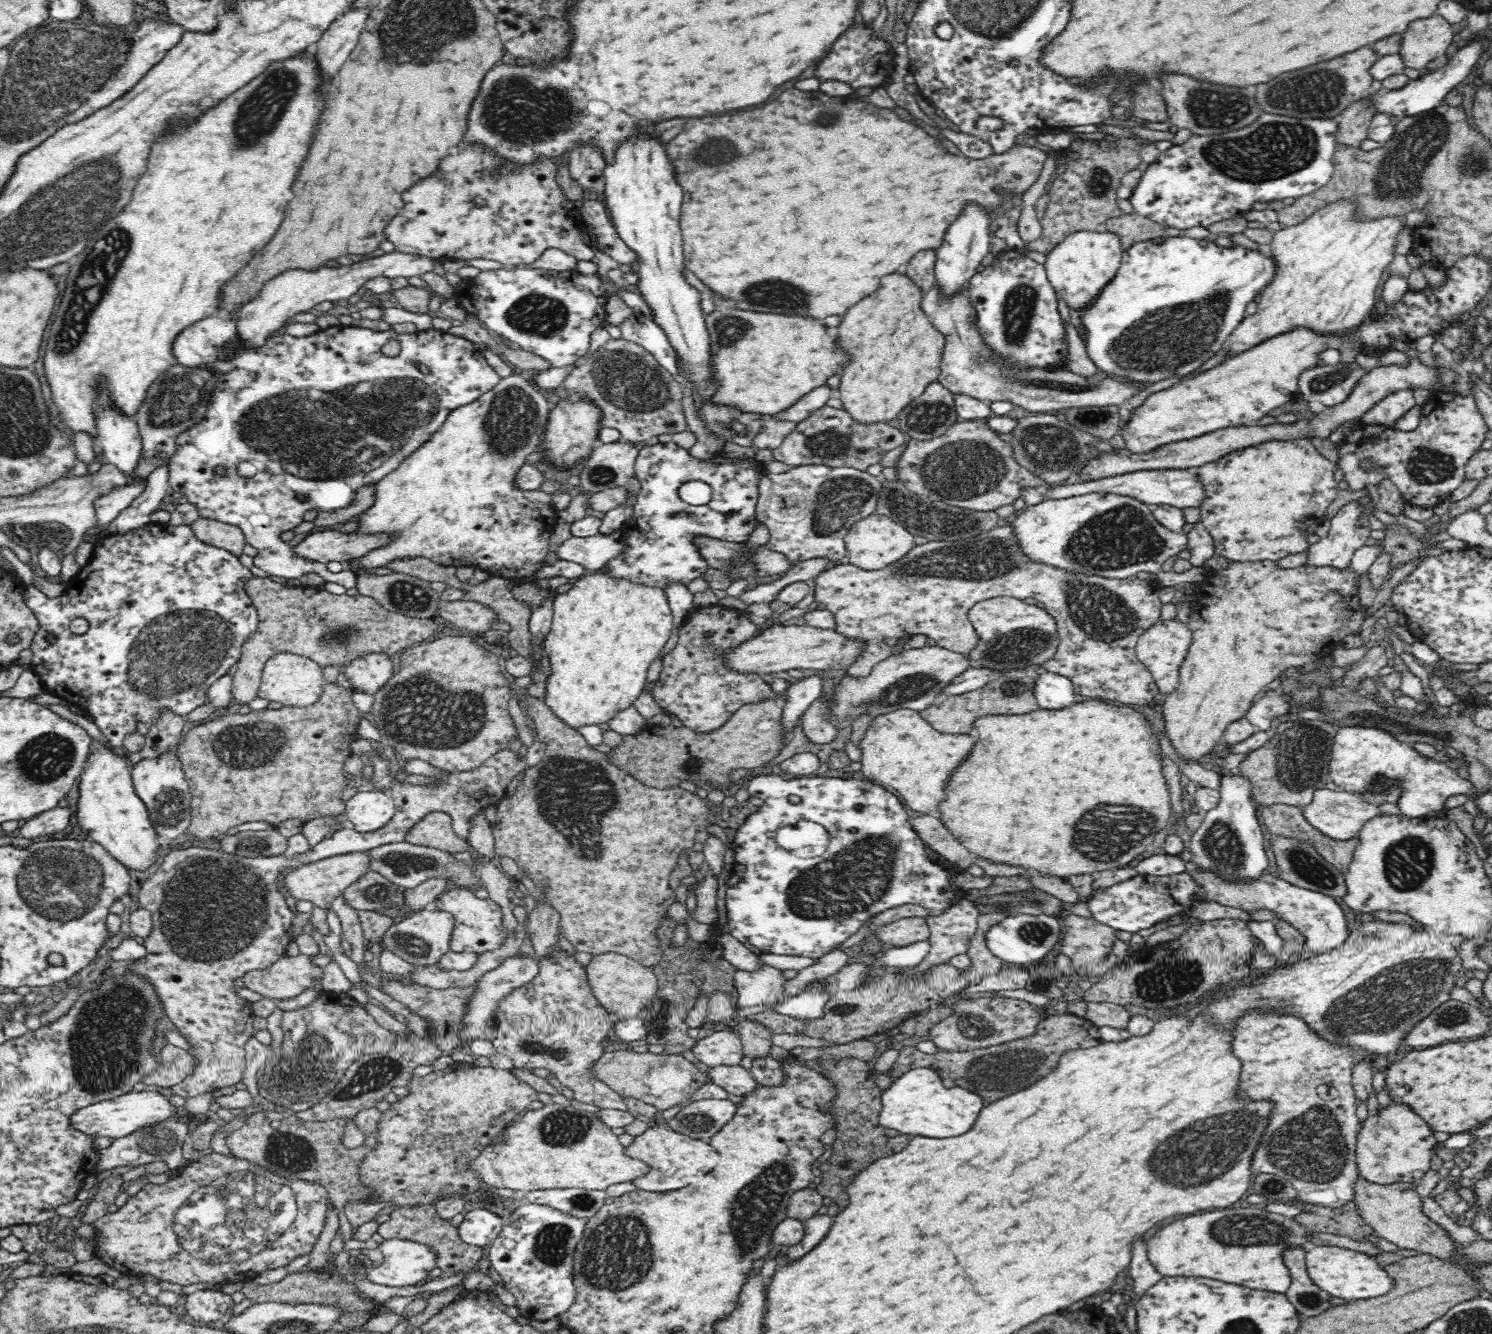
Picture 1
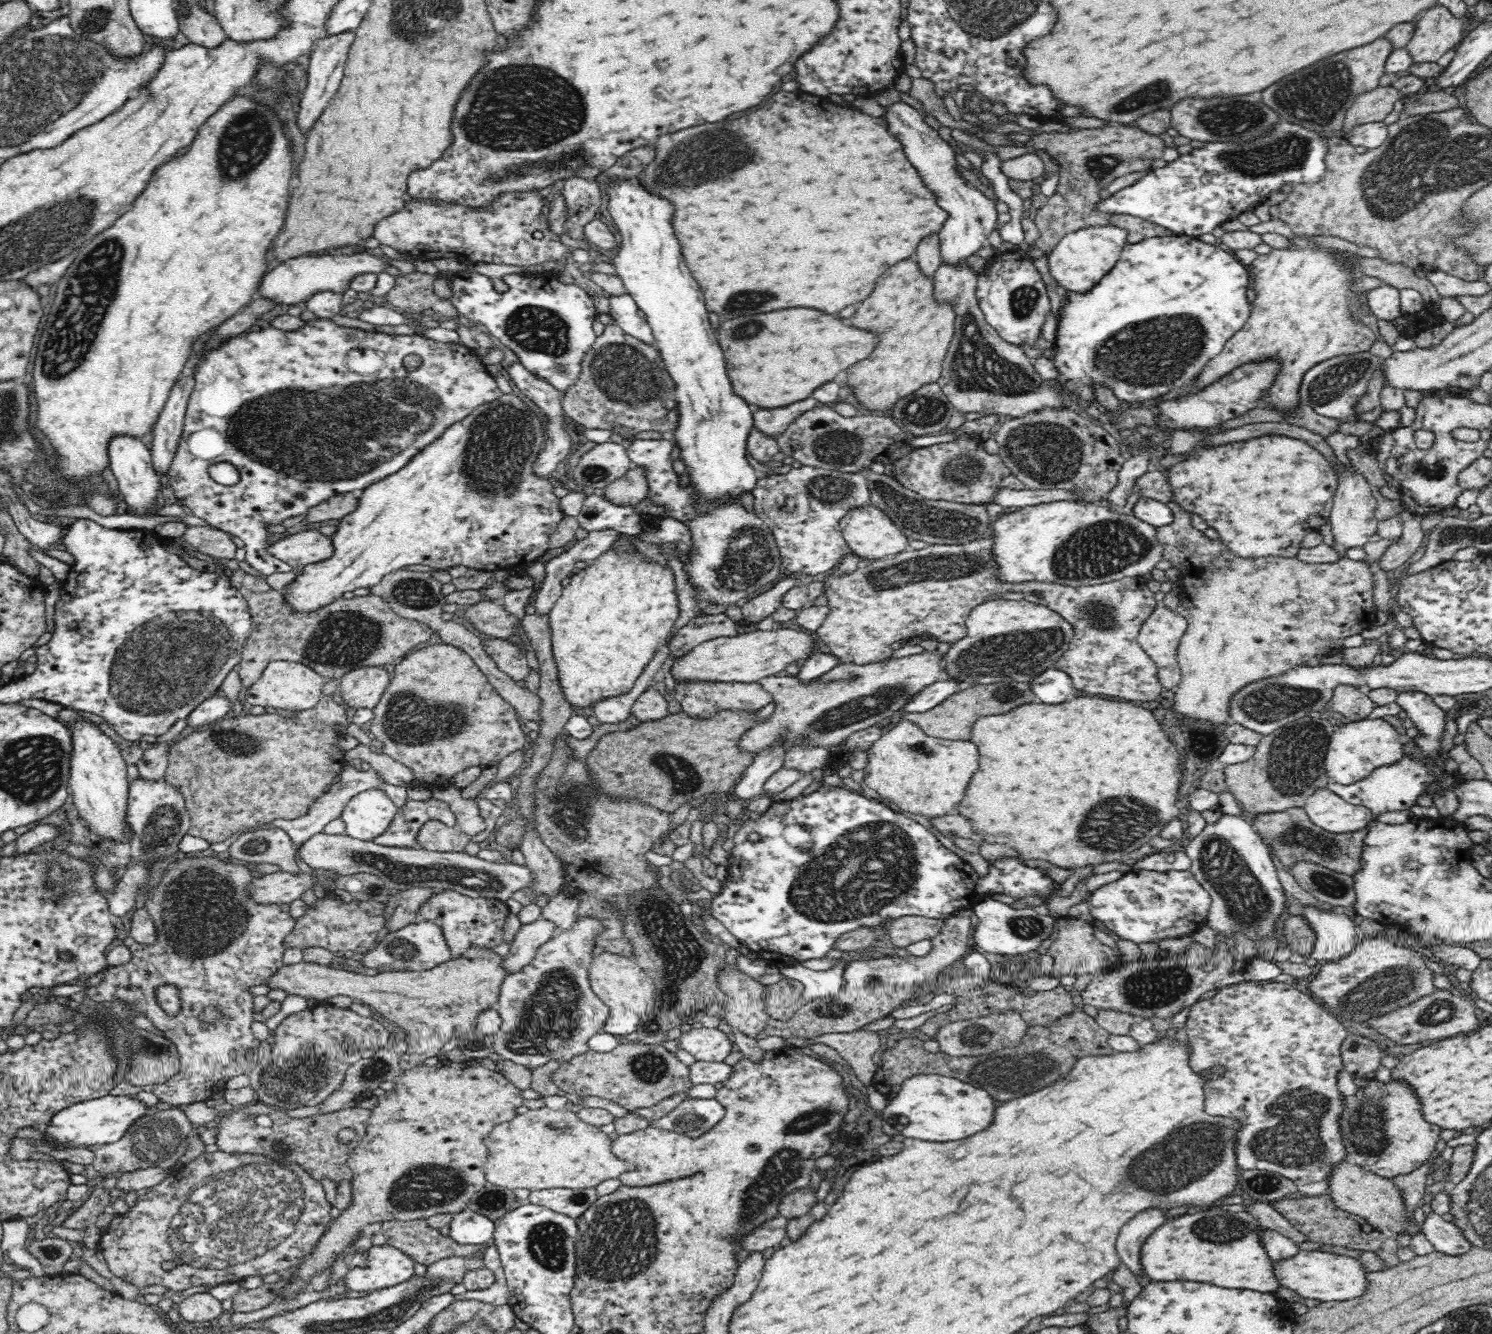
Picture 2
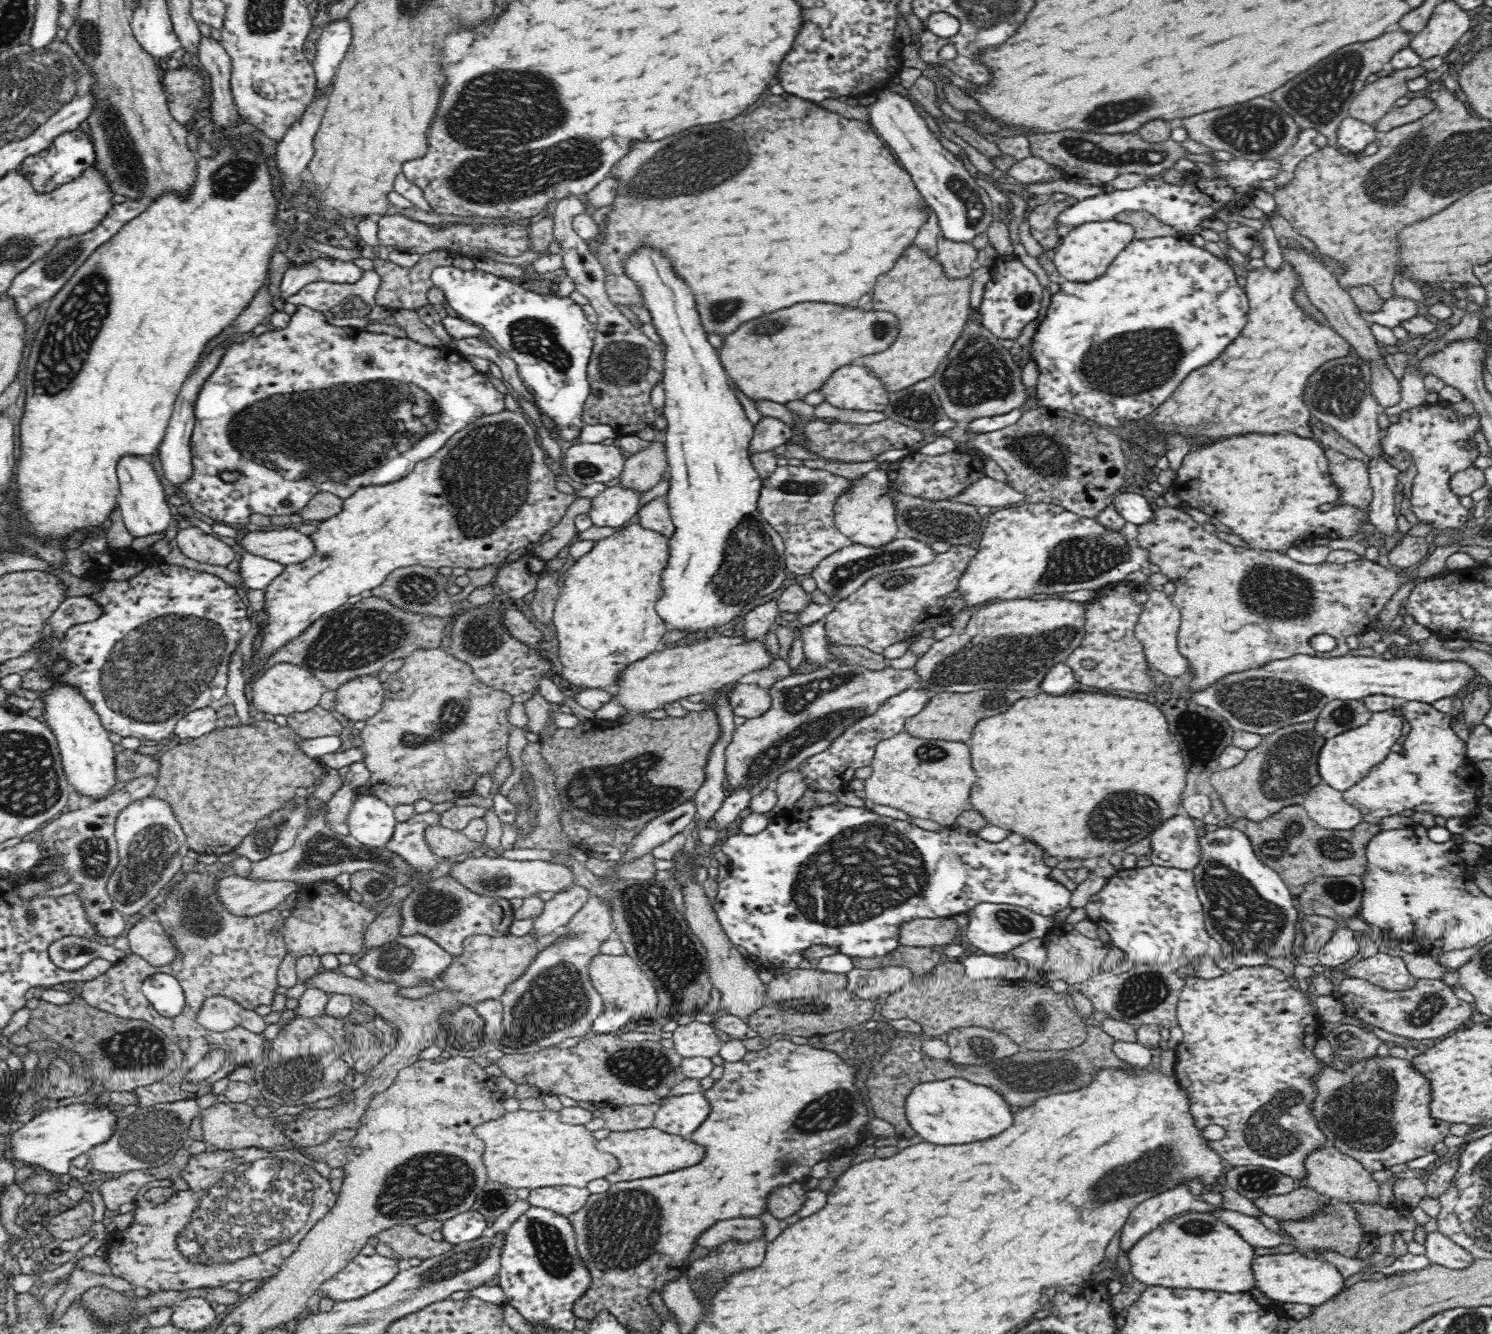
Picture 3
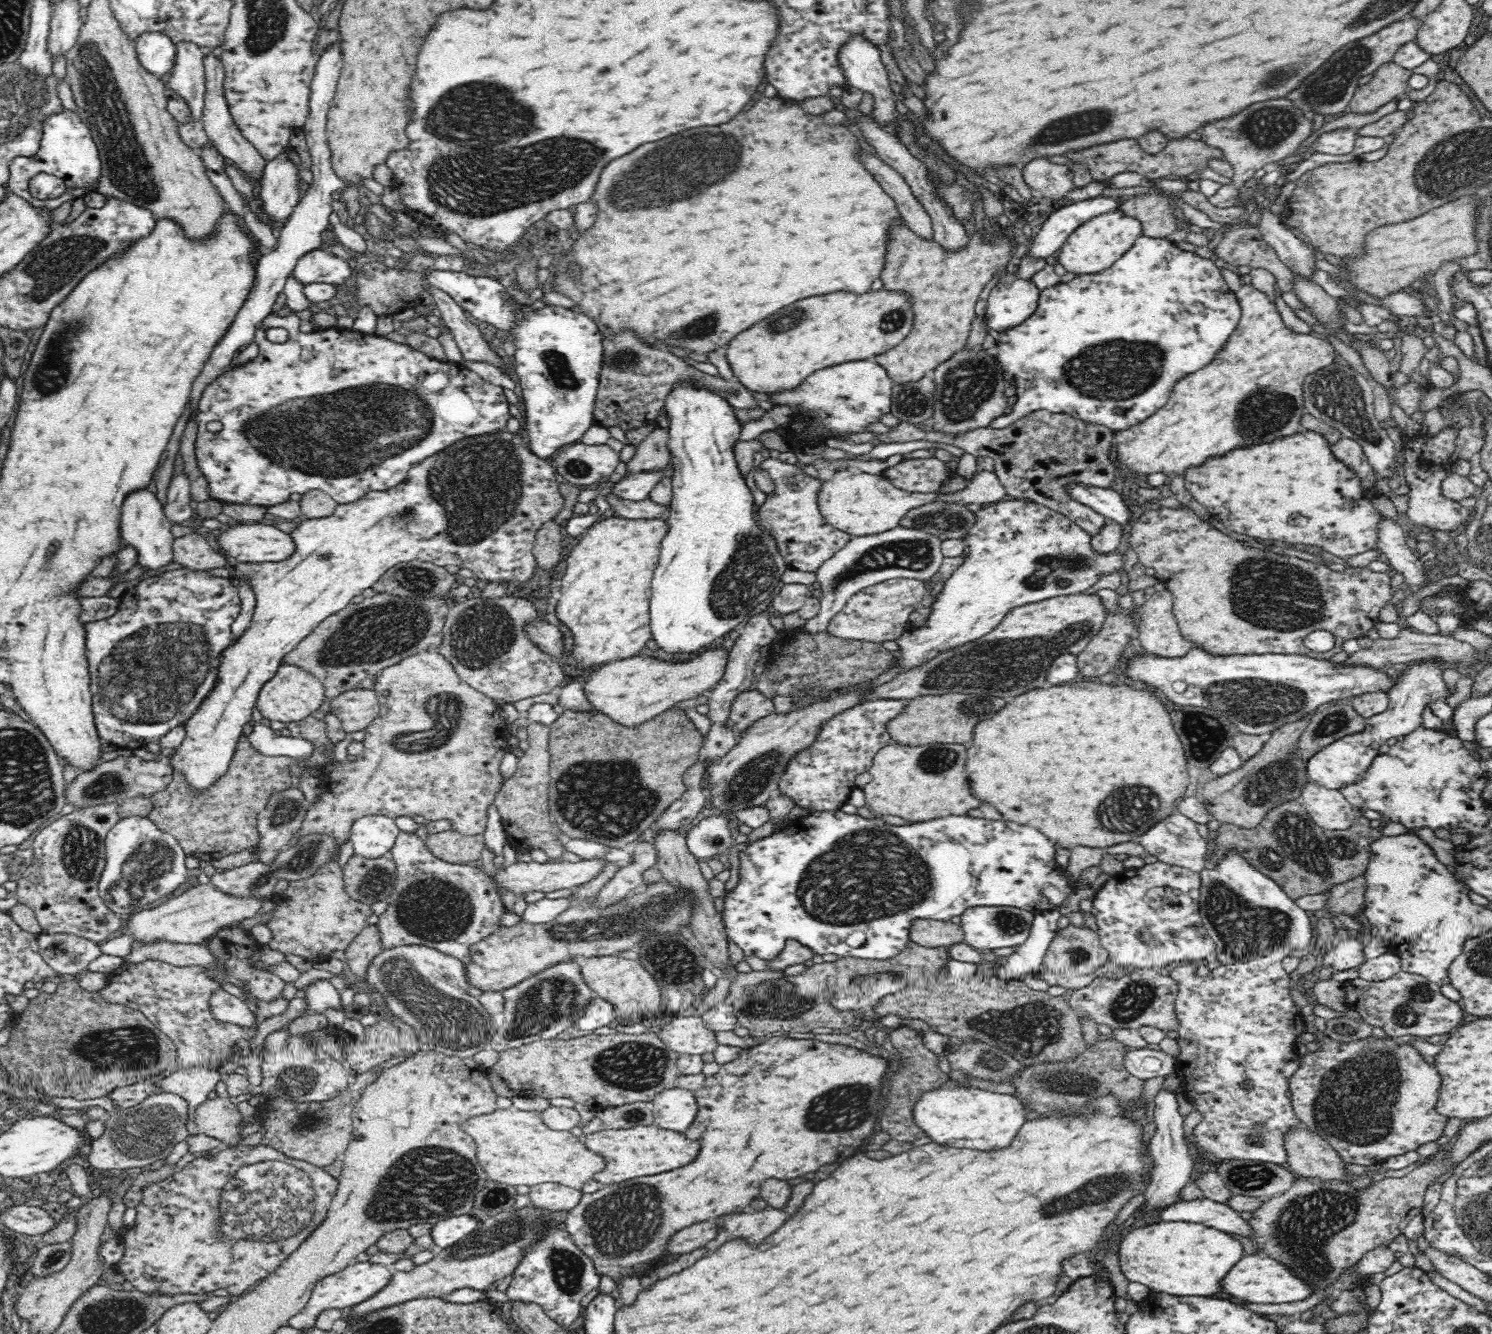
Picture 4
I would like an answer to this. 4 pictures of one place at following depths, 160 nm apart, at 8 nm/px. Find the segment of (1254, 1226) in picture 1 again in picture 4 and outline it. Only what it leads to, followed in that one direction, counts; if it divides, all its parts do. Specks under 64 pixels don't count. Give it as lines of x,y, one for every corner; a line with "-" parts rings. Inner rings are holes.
1160,1221
1132,1229
1130,1234
1126,1234
1120,1240
1117,1253
1120,1270
1129,1282
1138,1282
1148,1286
1152,1291
1165,1292
1177,1297
1209,1297
1220,1292
1222,1278
1242,1258
1242,1249
1238,1240
1216,1228
1193,1222

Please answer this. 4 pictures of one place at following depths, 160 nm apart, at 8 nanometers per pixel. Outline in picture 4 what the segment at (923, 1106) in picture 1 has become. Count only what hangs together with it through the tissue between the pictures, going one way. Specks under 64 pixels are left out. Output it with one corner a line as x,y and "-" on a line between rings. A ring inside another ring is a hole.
945,1078
945,1081
942,1086
940,1086
940,1088
926,1091
915,1102
915,1106
913,1108
913,1120
923,1130
923,1132
927,1134
927,1136
930,1136
930,1138
932,1138
934,1143
956,1146
956,1148
972,1148
972,1150
984,1150
984,1152
990,1152
990,1150
1000,1150
1000,1148
1006,1148
1006,1146
1010,1146
1010,1142
1012,1142
1012,1140
1016,1138
1016,1134
1018,1134
1018,1130
1020,1130
1022,1124
1024,1124
1024,1122
1026,1122
1029,1117
1035,1116
1025,1106
1025,1104
1022,1104
1022,1101
1014,1095
1000,1094
998,1092
991,1092
985,1089
979,1089
978,1087
960,1087
960,1085
964,1084
965,1083
958,1082
958,1085
956,1085
954,1081

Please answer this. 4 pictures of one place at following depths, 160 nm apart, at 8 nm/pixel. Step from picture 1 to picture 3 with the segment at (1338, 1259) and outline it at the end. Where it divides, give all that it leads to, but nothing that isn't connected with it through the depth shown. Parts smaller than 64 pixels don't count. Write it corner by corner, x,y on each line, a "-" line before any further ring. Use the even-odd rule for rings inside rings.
1296,1252
1255,1256
1250,1269
1254,1275
1254,1288
1273,1302
1309,1304
1312,1307
1320,1306
1335,1297
1342,1290
1345,1281
1334,1265
1322,1258
1304,1257

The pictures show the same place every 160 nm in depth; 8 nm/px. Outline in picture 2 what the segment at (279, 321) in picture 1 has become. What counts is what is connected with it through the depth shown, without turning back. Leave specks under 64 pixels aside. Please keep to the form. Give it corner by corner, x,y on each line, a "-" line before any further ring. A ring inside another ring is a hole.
370,251
348,256
298,256
298,258
286,260
284,264
268,272
262,279
256,296
265,296
273,300
272,305
298,304
298,302
308,300
312,294
320,290
346,292
354,276
368,274
368,272
378,274
378,272
383,272
386,265
380,258
371,255

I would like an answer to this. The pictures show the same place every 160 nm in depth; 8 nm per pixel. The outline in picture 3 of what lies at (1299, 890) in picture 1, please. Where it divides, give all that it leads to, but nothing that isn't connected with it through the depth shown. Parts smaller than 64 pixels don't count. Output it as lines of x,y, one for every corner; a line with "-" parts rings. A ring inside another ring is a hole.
1337,928
1330,942
1315,956
1319,964
1327,967
1342,968
1359,958
1359,943
1354,940
1356,932
1349,928

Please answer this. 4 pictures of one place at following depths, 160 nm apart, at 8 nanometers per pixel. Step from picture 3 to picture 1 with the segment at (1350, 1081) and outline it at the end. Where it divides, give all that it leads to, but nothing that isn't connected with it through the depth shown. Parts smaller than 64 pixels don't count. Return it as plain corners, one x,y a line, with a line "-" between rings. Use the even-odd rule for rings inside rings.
1390,1100
1388,1104
1380,1106
1376,1114
1368,1116
1364,1121
1360,1121
1360,1130
1358,1130
1358,1134
1356,1134
1356,1150
1354,1150
1359,1176
1370,1182
1375,1182
1376,1184
1416,1183
1424,1174
1426,1174
1426,1172
1428,1172
1428,1170
1430,1170
1430,1162
1432,1161
1432,1158
1436,1156
1436,1149
1439,1146
1440,1143
1434,1137
1434,1130
1432,1130
1426,1122
1422,1122
1422,1118
1420,1118
1418,1114
1414,1114
1407,1104

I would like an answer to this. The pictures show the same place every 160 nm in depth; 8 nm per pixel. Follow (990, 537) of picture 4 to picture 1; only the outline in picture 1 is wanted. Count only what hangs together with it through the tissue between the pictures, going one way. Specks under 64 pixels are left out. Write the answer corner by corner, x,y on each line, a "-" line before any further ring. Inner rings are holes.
1090,493
1058,500
1043,500
1036,505
1027,505
1007,524
1012,527
1012,533
1016,536
1024,557
1028,557
1030,561
1070,573
1104,578
1123,579
1133,577
1138,572
1158,572
1170,556
1187,549
1186,534
1179,535
1160,525
1152,515
1150,505
1126,495

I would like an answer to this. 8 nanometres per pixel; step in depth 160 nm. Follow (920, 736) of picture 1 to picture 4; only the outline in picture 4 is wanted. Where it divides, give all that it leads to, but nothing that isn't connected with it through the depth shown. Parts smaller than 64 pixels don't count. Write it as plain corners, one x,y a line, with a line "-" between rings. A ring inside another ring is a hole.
892,742
882,747
873,758
869,773
872,781
864,791
867,808
876,814
892,814
910,822
966,814
980,802
970,792
966,776
966,746
932,743
908,747

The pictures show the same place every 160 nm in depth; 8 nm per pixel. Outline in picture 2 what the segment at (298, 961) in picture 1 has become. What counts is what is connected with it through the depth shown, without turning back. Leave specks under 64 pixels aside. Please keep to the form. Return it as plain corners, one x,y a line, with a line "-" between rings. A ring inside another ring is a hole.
470,946
466,953
458,958
444,962
431,970
414,972
382,972
374,976
365,976
357,974
354,970
347,968
338,968
330,966
319,966
318,964
308,964
300,962
294,966
282,966
280,970
274,973
267,982
267,985
273,988
282,988
288,994
294,996
303,996
304,998
317,998
326,1001
332,996
348,996
354,1001
367,1004
376,1013
379,1013
384,1019
398,1024
405,1033
406,1052
400,1058
400,1069
402,1072
422,1064
426,1058
432,1056
441,1057
440,1048
450,1042
452,1038
467,1038
470,1032
475,1030
476,1020
482,1010
493,1008
499,1001
499,991
503,979
510,971
504,967
506,957
498,955
491,947

